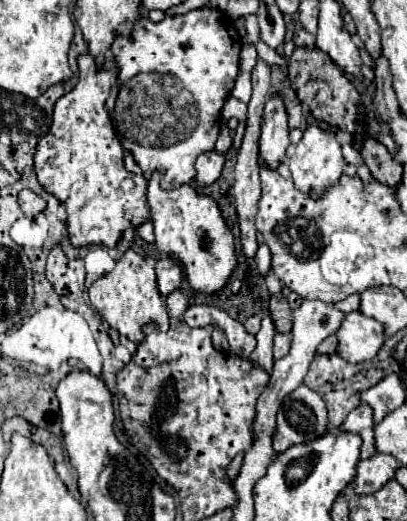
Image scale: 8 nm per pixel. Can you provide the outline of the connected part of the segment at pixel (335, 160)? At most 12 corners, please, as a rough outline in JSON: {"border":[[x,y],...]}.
{"border":[[307,125],[289,169],[295,187],[323,195],[345,169],[331,129]]}

